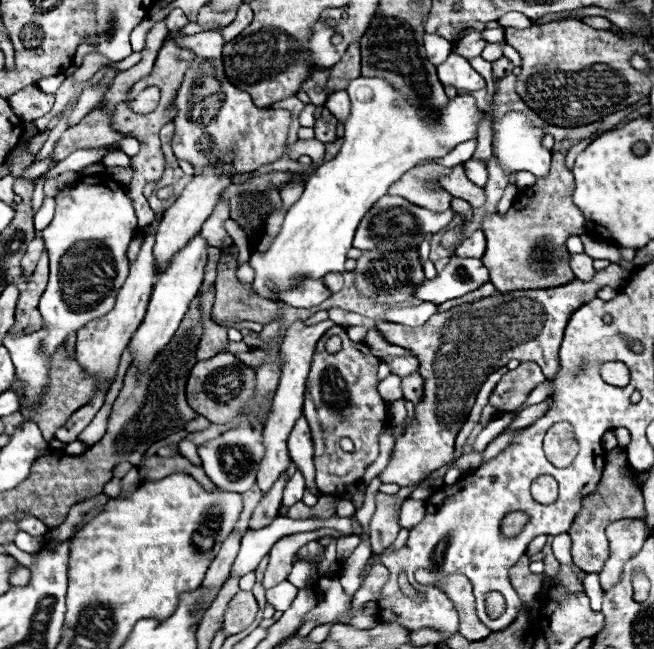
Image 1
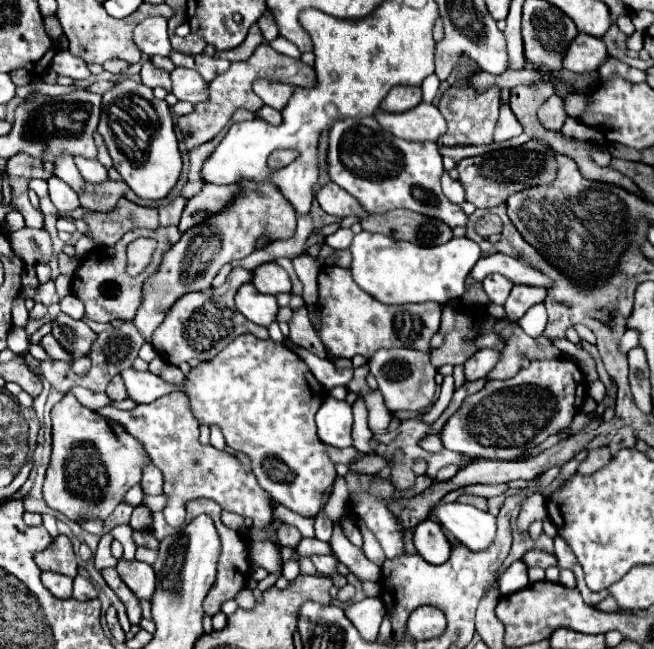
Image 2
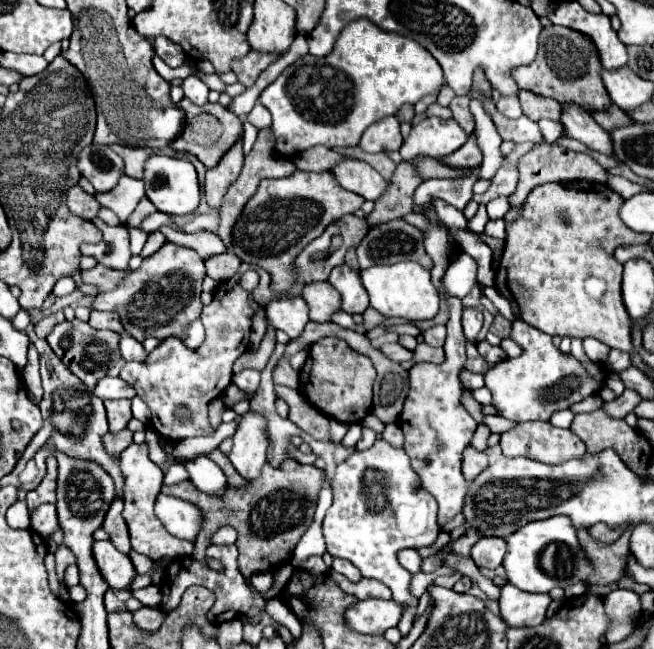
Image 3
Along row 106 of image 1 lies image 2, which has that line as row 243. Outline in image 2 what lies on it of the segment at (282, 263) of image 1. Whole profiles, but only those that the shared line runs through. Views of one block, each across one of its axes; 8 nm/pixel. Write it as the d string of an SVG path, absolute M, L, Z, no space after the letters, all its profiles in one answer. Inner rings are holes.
M360 232L350 244L354 282L382 304L438 302L448 304L464 294L464 278L482 258L482 248L470 238L452 238L442 246L416 246L384 234Z

